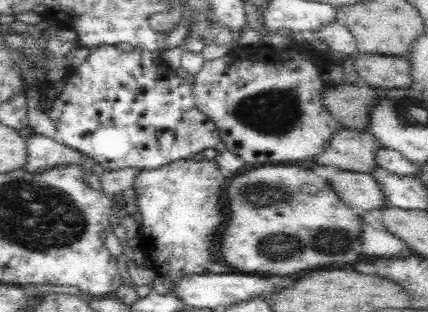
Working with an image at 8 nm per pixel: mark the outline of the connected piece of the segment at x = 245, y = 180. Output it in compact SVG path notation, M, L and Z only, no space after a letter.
M259 165L239 174L238 176L228 179L226 187L225 201L228 202L228 210L230 210L230 222L226 222L226 230L222 230L222 246L220 246L221 262L229 270L234 272L242 272L244 274L260 273L264 276L296 276L304 274L305 272L319 270L319 269L344 269L347 268L344 264L352 264L352 262L360 262L362 260L362 251L360 248L360 217L356 211L353 211L348 206L348 203L342 201L334 190L330 190L330 186L324 184L322 178L306 172L294 165Z

